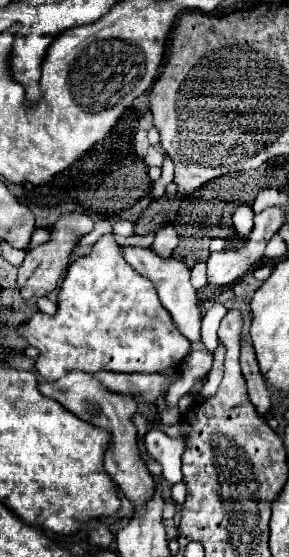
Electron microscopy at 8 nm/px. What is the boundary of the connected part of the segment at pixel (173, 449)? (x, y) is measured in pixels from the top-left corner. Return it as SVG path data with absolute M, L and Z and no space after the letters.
M152 427L146 435L146 451L162 465L164 479L168 483L180 483L180 457L184 453L184 439L182 437L168 437L158 427Z

